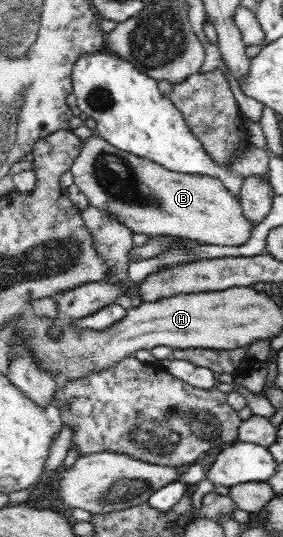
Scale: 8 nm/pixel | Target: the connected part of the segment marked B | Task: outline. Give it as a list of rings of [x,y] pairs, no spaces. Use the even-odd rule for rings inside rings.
[[[95,134],[82,140],[80,155],[76,156],[70,170],[74,177],[73,183],[86,195],[89,205],[107,211],[126,228],[134,231],[134,234],[146,234],[149,237],[174,236],[199,244],[240,247],[250,239],[255,227],[250,220],[245,219],[240,197],[231,193],[219,179],[168,171],[149,159],[120,151]]]

